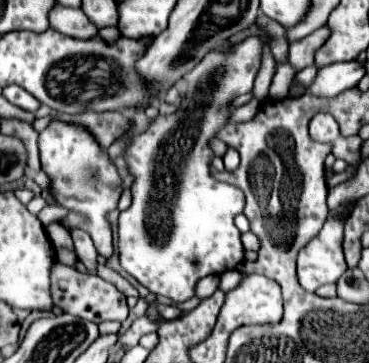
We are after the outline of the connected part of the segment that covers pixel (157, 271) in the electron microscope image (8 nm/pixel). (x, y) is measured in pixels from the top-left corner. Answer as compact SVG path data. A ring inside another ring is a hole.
M249 35L249 37L245 37L243 41L239 41L237 45L209 51L209 53L195 65L195 69L189 71L189 73L183 77L183 79L185 79L185 93L183 93L183 97L181 97L181 101L179 101L179 105L177 105L177 111L171 113L171 115L157 115L157 117L153 119L153 123L151 123L143 133L139 133L139 135L135 135L135 137L129 139L129 143L127 143L125 151L123 151L123 159L125 159L125 163L127 163L127 173L133 175L133 185L131 185L133 203L131 203L131 207L129 207L127 211L121 211L121 215L119 215L119 231L117 231L117 233L119 233L119 243L117 243L117 247L119 247L119 263L121 263L121 267L123 267L129 275L133 275L143 287L147 287L147 289L149 289L151 293L155 293L155 295L163 295L163 297L169 297L169 299L175 301L175 303L183 303L183 301L187 301L187 299L193 297L193 289L195 289L197 279L207 277L207 275L221 275L221 273L225 273L225 271L231 271L231 269L235 269L239 263L243 263L243 259L245 259L245 257L243 257L243 251L245 251L245 249L243 249L243 243L241 243L241 233L239 233L239 229L237 229L235 223L233 223L233 219L235 219L235 217L243 211L243 207L245 207L245 195L243 195L243 191L239 191L237 187L227 185L227 183L221 183L221 181L217 181L217 179L213 177L213 173L211 173L211 161L213 161L215 153L211 151L209 141L227 125L229 115L231 115L231 111L235 109L235 107L231 105L231 101L233 101L235 97L243 95L243 93L249 93L249 91L253 89L255 77L257 77L257 73L259 73L259 69L261 69L261 61L263 61L263 41L261 41L261 37L257 37L257 35Z

